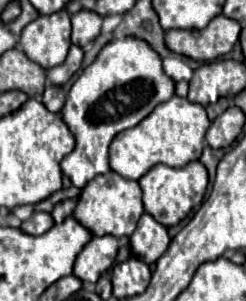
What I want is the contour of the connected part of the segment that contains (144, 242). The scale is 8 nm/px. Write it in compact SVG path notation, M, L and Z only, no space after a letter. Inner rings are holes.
M142 214L134 234L130 236L132 254L136 254L142 262L154 264L166 252L168 244L170 244L168 230L150 214Z

